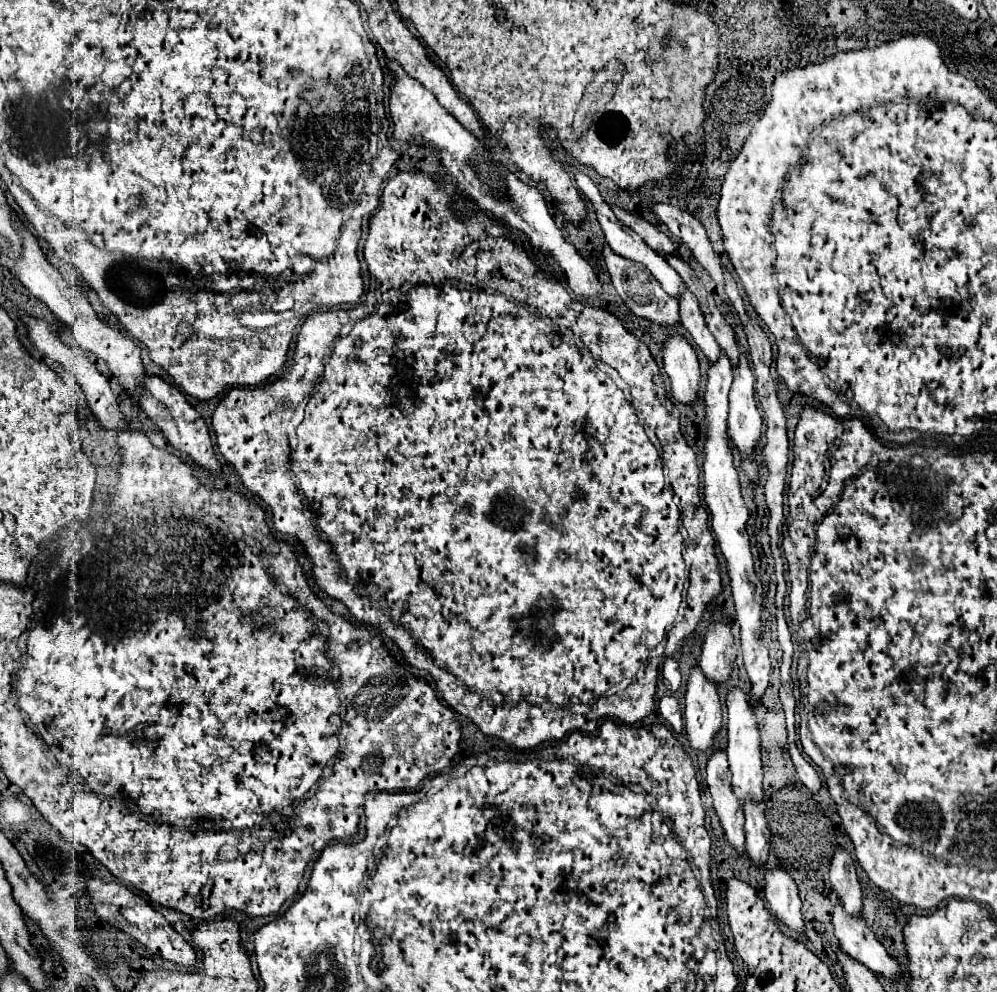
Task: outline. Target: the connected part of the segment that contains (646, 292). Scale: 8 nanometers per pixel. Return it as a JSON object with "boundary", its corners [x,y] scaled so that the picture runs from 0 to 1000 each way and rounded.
{"boundary":[[[605,245],[605,261],[609,265],[609,273],[613,277],[613,283],[621,295],[621,299],[625,301],[625,305],[641,320],[653,322],[659,328],[677,328],[681,326],[681,303],[677,303],[675,299],[669,299],[669,295],[665,295],[665,289],[661,287],[661,283],[657,283],[657,279],[653,279],[653,275],[649,275],[649,271],[643,265],[631,263],[623,257],[619,257],[611,247]]]}

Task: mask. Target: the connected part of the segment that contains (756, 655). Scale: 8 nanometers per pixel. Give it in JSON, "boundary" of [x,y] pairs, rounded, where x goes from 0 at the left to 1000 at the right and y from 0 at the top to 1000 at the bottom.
{"boundary":[[[721,358],[721,364],[715,364],[709,374],[709,386],[705,394],[705,412],[707,412],[707,467],[705,467],[705,485],[707,485],[707,507],[713,515],[713,529],[719,541],[721,553],[729,564],[731,584],[735,592],[735,606],[737,606],[737,624],[743,630],[743,656],[749,680],[753,684],[753,707],[761,709],[769,691],[771,691],[771,676],[773,666],[769,652],[763,644],[763,616],[765,616],[765,590],[755,576],[755,561],[751,541],[747,537],[749,527],[749,513],[745,509],[745,501],[741,495],[741,481],[735,467],[735,449],[733,439],[729,436],[729,416],[731,416],[731,392],[733,392],[733,364],[729,358]]]}

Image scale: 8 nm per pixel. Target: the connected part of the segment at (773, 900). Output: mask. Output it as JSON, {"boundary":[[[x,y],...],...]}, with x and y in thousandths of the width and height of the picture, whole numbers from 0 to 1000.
{"boundary":[[[769,876],[767,880],[767,906],[771,918],[789,932],[795,941],[807,943],[807,928],[803,922],[803,906],[799,902],[799,892],[795,884],[785,876]]]}

